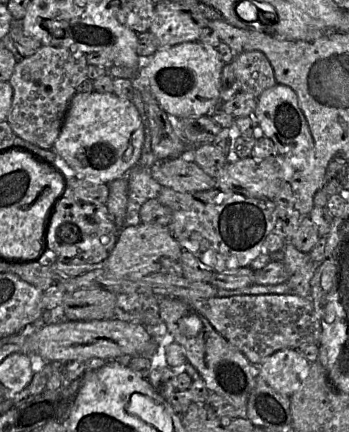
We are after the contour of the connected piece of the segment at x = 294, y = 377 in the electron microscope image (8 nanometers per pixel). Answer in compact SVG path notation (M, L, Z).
M296 349L279 350L258 366L258 376L275 391L291 397L304 383L311 363Z

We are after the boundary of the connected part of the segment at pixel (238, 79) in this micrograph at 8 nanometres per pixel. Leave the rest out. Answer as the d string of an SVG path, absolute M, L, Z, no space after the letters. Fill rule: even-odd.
M223 42L216 49L225 64L221 74L220 103L232 99L237 92L258 97L276 84L273 68L262 52L247 51L235 55Z

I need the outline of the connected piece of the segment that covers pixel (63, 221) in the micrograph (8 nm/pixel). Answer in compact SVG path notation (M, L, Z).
M61 197L55 205L51 216L50 227L46 236L46 249L51 251L57 260L72 261L69 263L99 263L105 260L117 240L119 229L114 224L105 206L88 204L69 197Z

